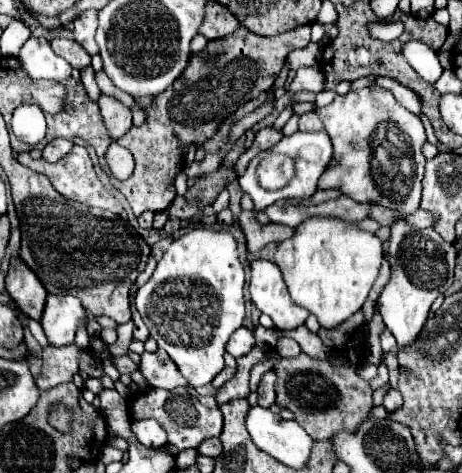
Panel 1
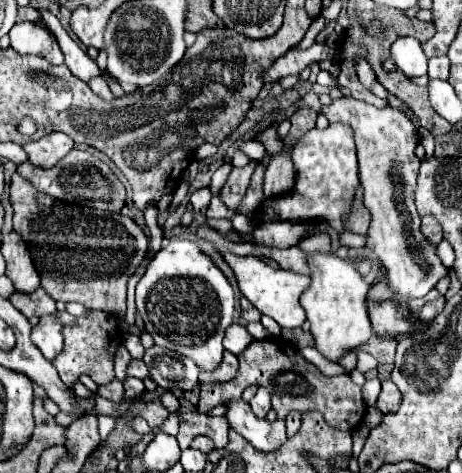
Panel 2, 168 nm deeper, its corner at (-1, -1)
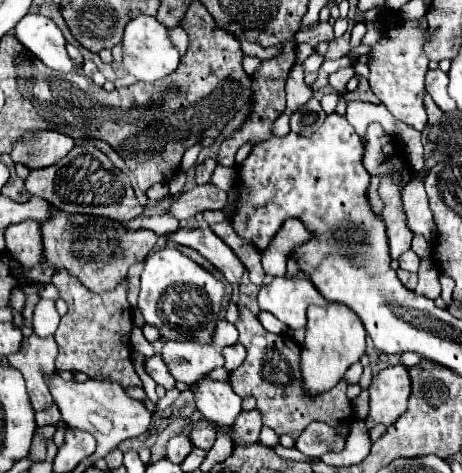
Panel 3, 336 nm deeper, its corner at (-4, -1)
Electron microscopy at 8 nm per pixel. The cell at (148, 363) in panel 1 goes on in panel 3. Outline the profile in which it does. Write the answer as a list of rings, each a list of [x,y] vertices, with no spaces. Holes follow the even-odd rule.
[[[168,341],[162,349],[162,359],[170,375],[176,381],[182,381],[188,385],[206,377],[212,369],[224,365],[224,357],[220,349],[214,349],[214,345],[198,347],[198,345],[192,345],[190,341],[184,341],[184,343]]]

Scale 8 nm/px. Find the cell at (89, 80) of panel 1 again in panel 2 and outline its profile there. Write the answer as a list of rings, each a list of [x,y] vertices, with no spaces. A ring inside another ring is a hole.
[[[39,9],[39,15],[43,19],[43,23],[49,27],[49,31],[55,35],[55,39],[61,45],[61,51],[65,55],[65,65],[71,69],[71,73],[79,79],[83,79],[85,83],[91,77],[97,77],[101,71],[97,67],[97,63],[67,35],[67,31],[61,27],[59,19],[55,19],[53,13],[47,13],[47,9]]]

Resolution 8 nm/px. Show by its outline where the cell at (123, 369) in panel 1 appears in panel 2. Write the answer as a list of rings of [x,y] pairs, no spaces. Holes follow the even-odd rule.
[[[135,359],[129,363],[127,373],[129,373],[131,377],[137,377],[137,379],[145,379],[145,377],[149,377],[149,369],[147,369],[147,365],[145,365],[143,361],[135,361]]]

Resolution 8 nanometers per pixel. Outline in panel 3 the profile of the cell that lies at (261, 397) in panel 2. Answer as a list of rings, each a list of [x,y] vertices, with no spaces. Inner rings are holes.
[[[258,409],[244,411],[234,423],[234,433],[230,435],[234,443],[256,443],[260,437],[260,427],[262,427],[262,413]]]

